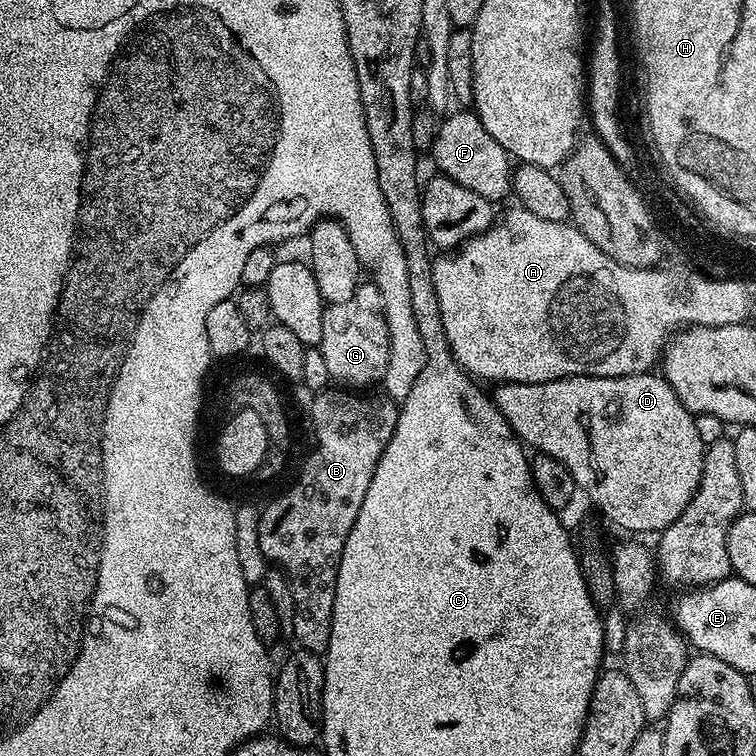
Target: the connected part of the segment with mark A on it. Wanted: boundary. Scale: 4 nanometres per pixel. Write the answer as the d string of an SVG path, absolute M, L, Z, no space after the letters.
M513 206L504 217L493 219L492 224L478 236L473 236L471 240L464 241L458 250L448 250L443 254L437 255L432 261L432 277L434 278L434 290L438 294L438 310L442 314L442 327L448 339L448 346L453 356L456 357L457 365L463 371L471 374L477 381L492 380L491 382L499 382L502 384L537 384L538 382L550 382L557 380L563 376L629 376L635 372L646 372L657 367L658 361L662 356L662 349L668 343L670 337L677 330L683 330L689 326L726 326L727 324L743 324L749 319L748 315L752 312L752 296L748 293L748 288L744 284L740 284L739 279L717 279L703 272L696 271L695 267L684 264L668 264L657 266L655 268L627 268L624 264L619 264L614 258L610 258L606 254L602 254L602 250L598 250L598 246L594 246L594 242L590 242L590 238L586 238L577 230L575 226L568 222L550 222L546 218L538 218L538 214L530 214L530 210Z

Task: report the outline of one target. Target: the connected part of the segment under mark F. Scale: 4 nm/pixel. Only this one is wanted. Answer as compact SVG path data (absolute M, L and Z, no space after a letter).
M456 111L460 112L454 113L453 116L445 115L439 121L430 158L440 167L437 168L439 175L450 177L454 182L458 182L458 186L466 186L466 190L474 190L474 194L482 194L482 198L499 202L504 195L512 192L513 161L508 151L498 146L498 142L494 142L490 134L486 134L486 126L482 126L475 111Z

